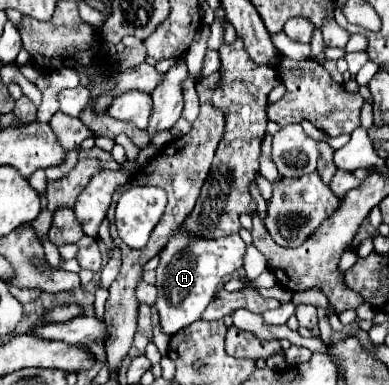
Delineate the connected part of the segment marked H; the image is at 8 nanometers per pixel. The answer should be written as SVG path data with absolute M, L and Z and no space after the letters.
M174 232L168 246L160 252L160 266L156 268L156 310L160 316L160 326L164 334L172 336L180 328L190 326L192 322L200 320L202 312L210 304L212 296L220 280L226 274L236 272L242 268L246 244L238 234L230 234L220 240L204 240L204 238L186 238L186 234Z

